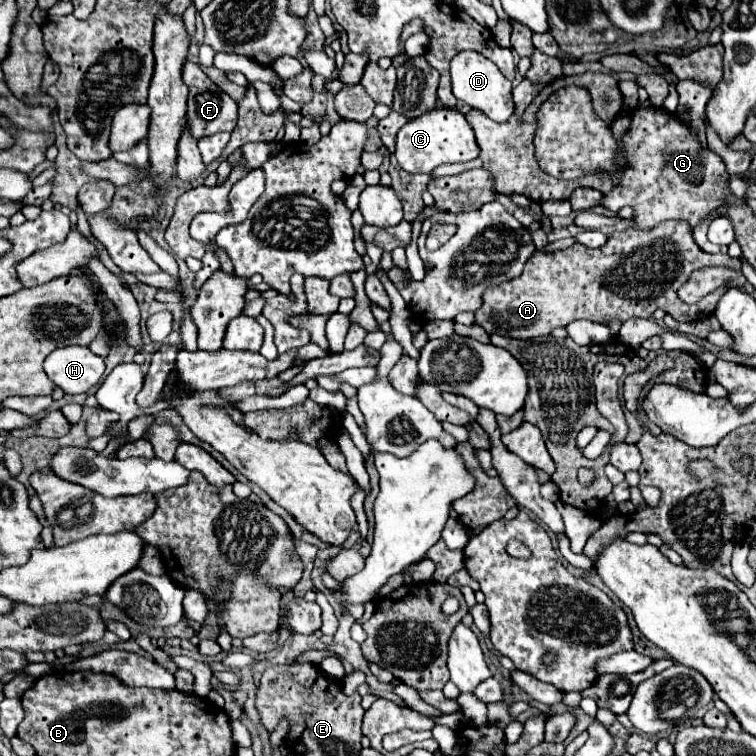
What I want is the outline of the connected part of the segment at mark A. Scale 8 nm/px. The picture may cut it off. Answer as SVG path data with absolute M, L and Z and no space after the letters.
M663 221L653 229L631 227L621 233L613 231L609 233L607 243L597 249L579 243L553 253L537 249L527 261L521 277L485 289L483 309L475 313L475 323L487 333L535 339L551 335L555 327L565 327L575 319L597 323L627 321L631 317L651 317L655 309L663 309L677 321L699 321L713 315L717 301L729 285L721 285L715 293L695 305L679 301L677 289L695 269L707 265L723 265L741 271L741 259L705 253L695 243L687 221Z

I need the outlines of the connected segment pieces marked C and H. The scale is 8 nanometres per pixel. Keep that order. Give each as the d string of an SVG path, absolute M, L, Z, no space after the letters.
M435 107L415 119L409 119L397 133L395 157L409 173L431 173L443 163L463 163L479 155L475 133L457 107Z
M61 347L45 359L45 373L65 393L85 393L101 381L105 359L95 355L89 347Z

